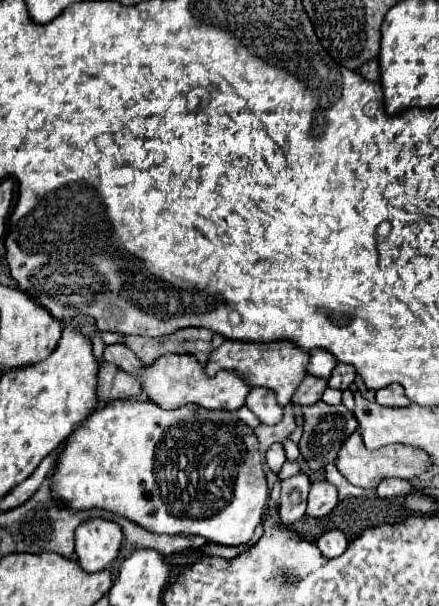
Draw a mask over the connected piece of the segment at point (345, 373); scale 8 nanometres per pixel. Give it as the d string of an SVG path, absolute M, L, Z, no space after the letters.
M337 363L327 385L333 387L333 389L339 389L339 391L345 391L345 389L349 389L349 385L353 383L353 379L355 379L355 369L353 369L351 365Z

